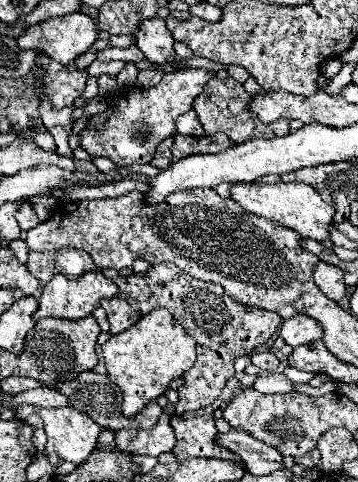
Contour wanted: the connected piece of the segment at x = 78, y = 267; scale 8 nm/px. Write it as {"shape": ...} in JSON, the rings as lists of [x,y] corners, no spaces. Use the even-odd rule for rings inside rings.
{"shape":[[[83,250],[30,252],[26,266],[42,282],[48,282],[54,274],[64,274],[69,280],[76,280],[80,274],[97,270],[90,255]]]}

